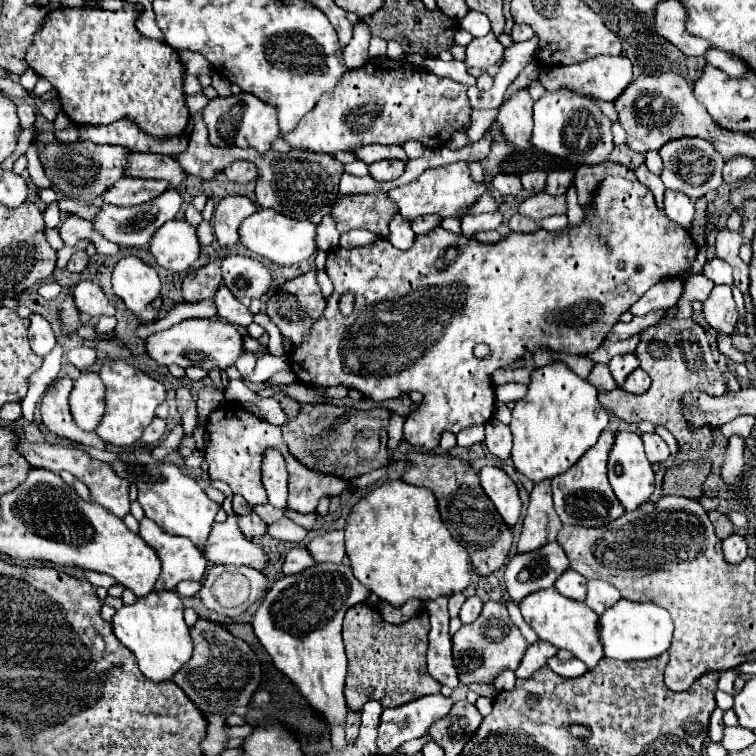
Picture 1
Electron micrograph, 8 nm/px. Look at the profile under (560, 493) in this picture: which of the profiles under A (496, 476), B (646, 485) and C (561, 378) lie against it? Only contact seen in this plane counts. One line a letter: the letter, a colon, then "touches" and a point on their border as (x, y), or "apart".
A: apart
B: touches (608, 476)
C: touches (579, 457)

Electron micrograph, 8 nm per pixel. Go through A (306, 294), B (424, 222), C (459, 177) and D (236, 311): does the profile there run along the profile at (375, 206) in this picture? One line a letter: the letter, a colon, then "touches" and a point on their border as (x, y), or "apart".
A: apart
B: apart
C: touches (393, 201)
D: apart

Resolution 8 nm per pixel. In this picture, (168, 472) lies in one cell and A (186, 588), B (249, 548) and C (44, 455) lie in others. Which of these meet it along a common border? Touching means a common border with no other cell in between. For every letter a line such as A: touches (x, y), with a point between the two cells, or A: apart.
A: apart
B: touches (209, 535)
C: touches (119, 473)

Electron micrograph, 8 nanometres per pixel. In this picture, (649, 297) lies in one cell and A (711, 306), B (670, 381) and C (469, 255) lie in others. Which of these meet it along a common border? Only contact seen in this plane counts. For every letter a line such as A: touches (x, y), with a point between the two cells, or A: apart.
A: apart
B: touches (681, 293)
C: touches (651, 286)

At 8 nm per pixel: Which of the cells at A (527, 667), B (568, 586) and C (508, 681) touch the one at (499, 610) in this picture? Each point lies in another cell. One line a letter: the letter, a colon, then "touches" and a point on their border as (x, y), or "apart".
A: touches (522, 658)
B: apart
C: touches (502, 672)

